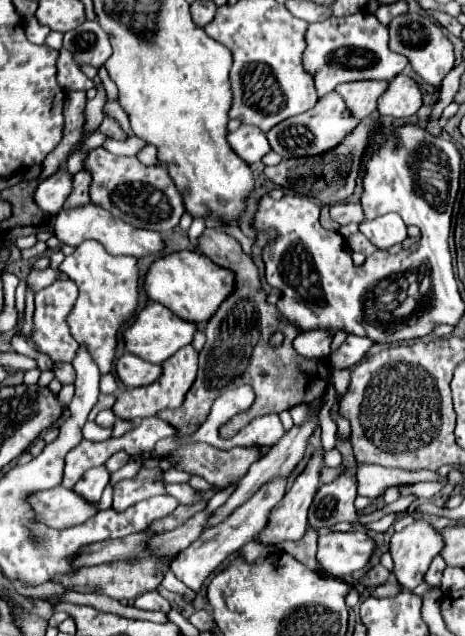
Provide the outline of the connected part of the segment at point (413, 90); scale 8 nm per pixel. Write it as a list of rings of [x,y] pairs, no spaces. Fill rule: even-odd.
[[[399,73],[399,77],[393,77],[389,81],[383,97],[379,97],[377,111],[381,117],[409,117],[417,113],[421,103],[419,85],[411,77]]]

